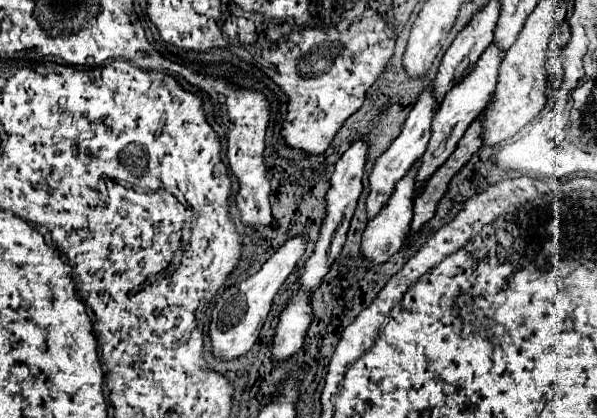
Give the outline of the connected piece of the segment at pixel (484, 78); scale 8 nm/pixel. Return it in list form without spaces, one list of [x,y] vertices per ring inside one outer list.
[[[490,43],[490,47],[482,53],[480,61],[474,65],[472,73],[468,73],[468,77],[464,77],[464,81],[460,81],[460,85],[454,85],[436,117],[434,117],[434,123],[432,123],[432,139],[430,139],[430,145],[426,149],[426,153],[422,155],[422,167],[416,175],[416,193],[420,191],[420,185],[424,185],[424,181],[454,153],[458,141],[462,139],[464,131],[468,129],[468,125],[482,113],[482,109],[488,105],[490,101],[490,95],[492,95],[492,89],[496,87],[496,81],[498,81],[498,69],[500,69],[500,61],[504,59],[504,53],[500,53],[500,49],[496,49],[496,43]]]

